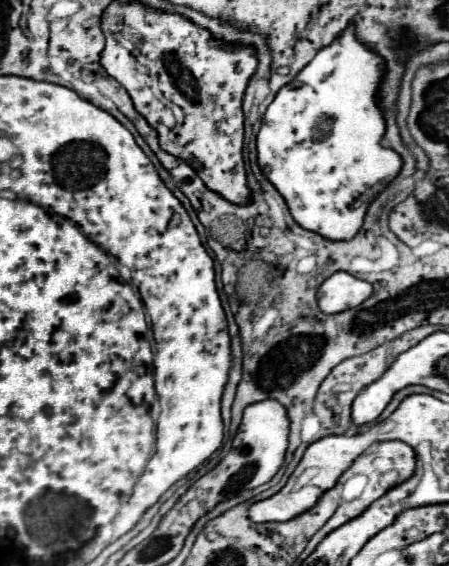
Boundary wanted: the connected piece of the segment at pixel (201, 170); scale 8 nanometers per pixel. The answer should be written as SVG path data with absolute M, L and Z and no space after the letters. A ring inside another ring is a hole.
M114 1L108 5L102 17L102 31L106 33L106 49L102 51L102 67L110 73L132 97L134 107L158 129L160 147L174 157L182 157L192 165L208 189L222 193L228 201L242 205L250 197L246 185L242 139L244 139L244 117L242 117L242 95L248 85L250 75L256 71L254 47L234 47L224 49L220 41L212 41L210 31L196 27L188 19L170 13L152 11L138 1ZM152 67L158 69L160 93L182 109L182 119L178 119L172 109L168 109L152 91Z

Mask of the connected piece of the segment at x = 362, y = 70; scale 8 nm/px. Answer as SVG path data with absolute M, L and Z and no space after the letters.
M346 29L334 45L320 49L316 57L298 73L298 77L282 87L276 99L268 105L262 127L258 131L258 165L264 177L284 197L294 221L324 239L352 239L364 221L366 209L398 173L402 159L396 151L382 147L386 131L384 117L376 107L376 87L384 71L382 59L356 41L354 29Z

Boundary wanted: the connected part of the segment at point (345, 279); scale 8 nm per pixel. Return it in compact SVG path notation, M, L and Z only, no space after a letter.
M338 271L320 285L318 305L322 313L334 315L334 313L342 313L346 309L358 307L362 301L366 301L366 297L370 297L370 293L372 293L370 283L346 271Z

